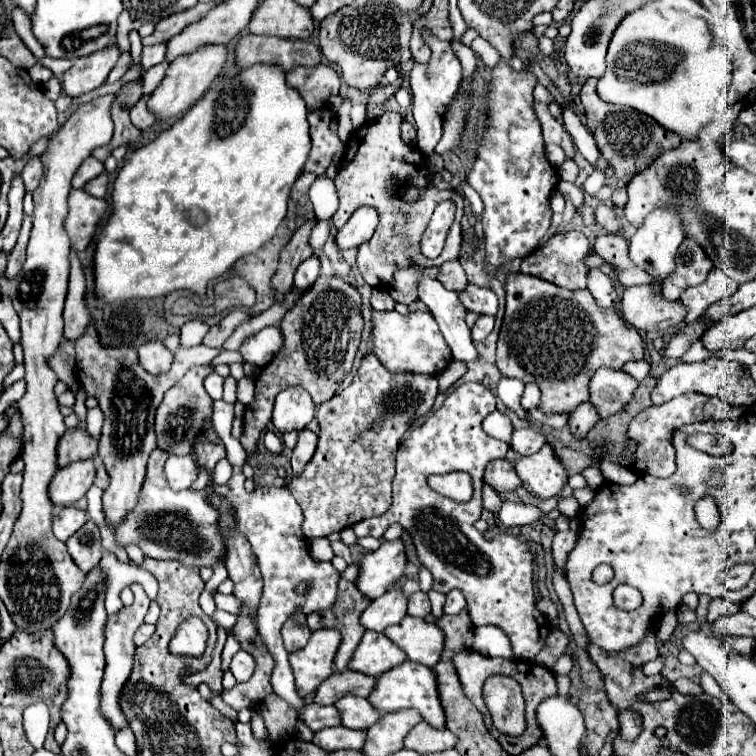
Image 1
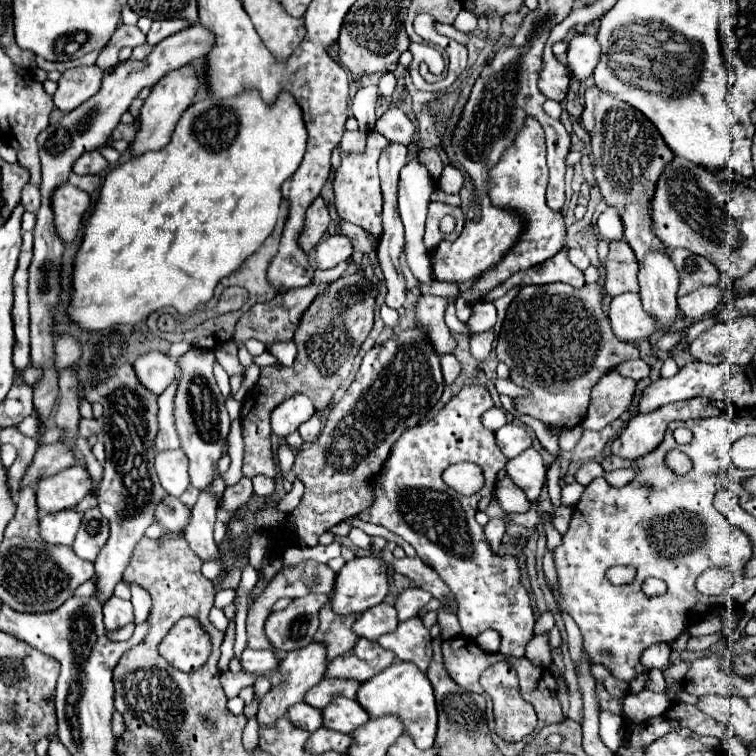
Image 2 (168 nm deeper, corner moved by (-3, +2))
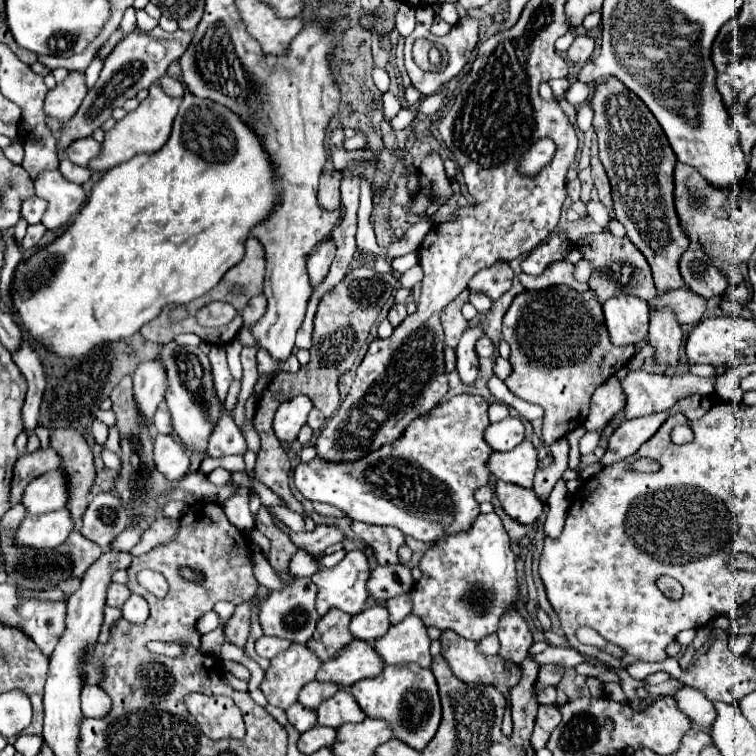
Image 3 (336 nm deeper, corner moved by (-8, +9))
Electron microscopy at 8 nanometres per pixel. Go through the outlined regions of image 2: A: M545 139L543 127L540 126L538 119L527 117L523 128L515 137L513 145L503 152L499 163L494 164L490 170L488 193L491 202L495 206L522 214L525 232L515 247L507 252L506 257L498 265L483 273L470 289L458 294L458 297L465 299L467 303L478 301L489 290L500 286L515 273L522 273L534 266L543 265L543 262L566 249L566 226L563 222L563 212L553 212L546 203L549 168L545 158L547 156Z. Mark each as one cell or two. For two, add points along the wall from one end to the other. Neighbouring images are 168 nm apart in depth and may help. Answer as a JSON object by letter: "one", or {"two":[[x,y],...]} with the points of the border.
{"A":"one"}

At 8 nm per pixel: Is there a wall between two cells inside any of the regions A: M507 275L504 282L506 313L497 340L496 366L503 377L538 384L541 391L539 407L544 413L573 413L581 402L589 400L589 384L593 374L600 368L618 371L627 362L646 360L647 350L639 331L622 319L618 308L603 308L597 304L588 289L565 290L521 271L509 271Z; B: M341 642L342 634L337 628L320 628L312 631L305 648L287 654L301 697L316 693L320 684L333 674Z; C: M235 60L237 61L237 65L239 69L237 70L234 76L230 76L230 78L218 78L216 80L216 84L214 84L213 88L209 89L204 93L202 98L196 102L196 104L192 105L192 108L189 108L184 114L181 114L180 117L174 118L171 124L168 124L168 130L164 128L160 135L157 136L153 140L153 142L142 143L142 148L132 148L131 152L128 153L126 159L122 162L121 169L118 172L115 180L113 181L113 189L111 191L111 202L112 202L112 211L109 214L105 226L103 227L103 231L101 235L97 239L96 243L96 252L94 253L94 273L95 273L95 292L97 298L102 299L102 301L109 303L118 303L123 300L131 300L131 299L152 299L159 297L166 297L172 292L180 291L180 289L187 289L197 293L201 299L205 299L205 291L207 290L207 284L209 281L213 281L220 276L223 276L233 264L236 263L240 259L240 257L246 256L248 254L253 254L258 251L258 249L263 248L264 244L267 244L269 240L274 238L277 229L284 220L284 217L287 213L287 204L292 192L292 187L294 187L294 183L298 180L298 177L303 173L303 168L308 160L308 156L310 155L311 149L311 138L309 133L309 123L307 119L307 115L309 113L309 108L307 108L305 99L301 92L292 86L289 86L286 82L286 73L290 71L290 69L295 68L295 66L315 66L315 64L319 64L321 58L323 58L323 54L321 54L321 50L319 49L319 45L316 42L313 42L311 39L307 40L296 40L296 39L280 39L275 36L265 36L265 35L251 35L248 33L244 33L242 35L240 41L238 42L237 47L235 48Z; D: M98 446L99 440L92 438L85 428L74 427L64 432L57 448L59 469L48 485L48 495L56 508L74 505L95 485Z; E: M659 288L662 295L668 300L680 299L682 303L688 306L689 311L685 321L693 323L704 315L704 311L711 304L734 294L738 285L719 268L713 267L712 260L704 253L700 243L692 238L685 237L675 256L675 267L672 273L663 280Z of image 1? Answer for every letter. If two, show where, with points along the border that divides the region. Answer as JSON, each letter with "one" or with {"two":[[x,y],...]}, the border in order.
{"A":"one","B":"one","C":{"two":[[239,69],[257,62],[268,62],[275,63],[286,71]]},"D":{"two":[[95,459],[78,459],[59,467]]},"E":{"two":[[712,266],[704,281],[688,287],[679,298]]}}

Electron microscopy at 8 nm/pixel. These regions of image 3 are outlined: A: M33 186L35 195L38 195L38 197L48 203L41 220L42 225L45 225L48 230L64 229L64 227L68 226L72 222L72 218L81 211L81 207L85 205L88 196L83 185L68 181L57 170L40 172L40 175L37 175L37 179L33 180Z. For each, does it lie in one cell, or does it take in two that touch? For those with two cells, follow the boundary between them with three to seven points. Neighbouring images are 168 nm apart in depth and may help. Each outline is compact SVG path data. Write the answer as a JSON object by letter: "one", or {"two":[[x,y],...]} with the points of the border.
{"A":"one"}

